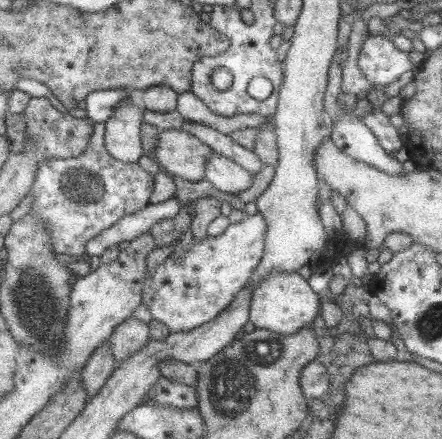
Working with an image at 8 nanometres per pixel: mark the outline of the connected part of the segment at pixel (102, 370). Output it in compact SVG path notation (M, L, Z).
M107 340L94 349L88 357L88 363L81 369L82 385L88 391L88 401L92 400L94 395L100 391L100 387L108 381L108 377L112 375L115 367L114 353Z

